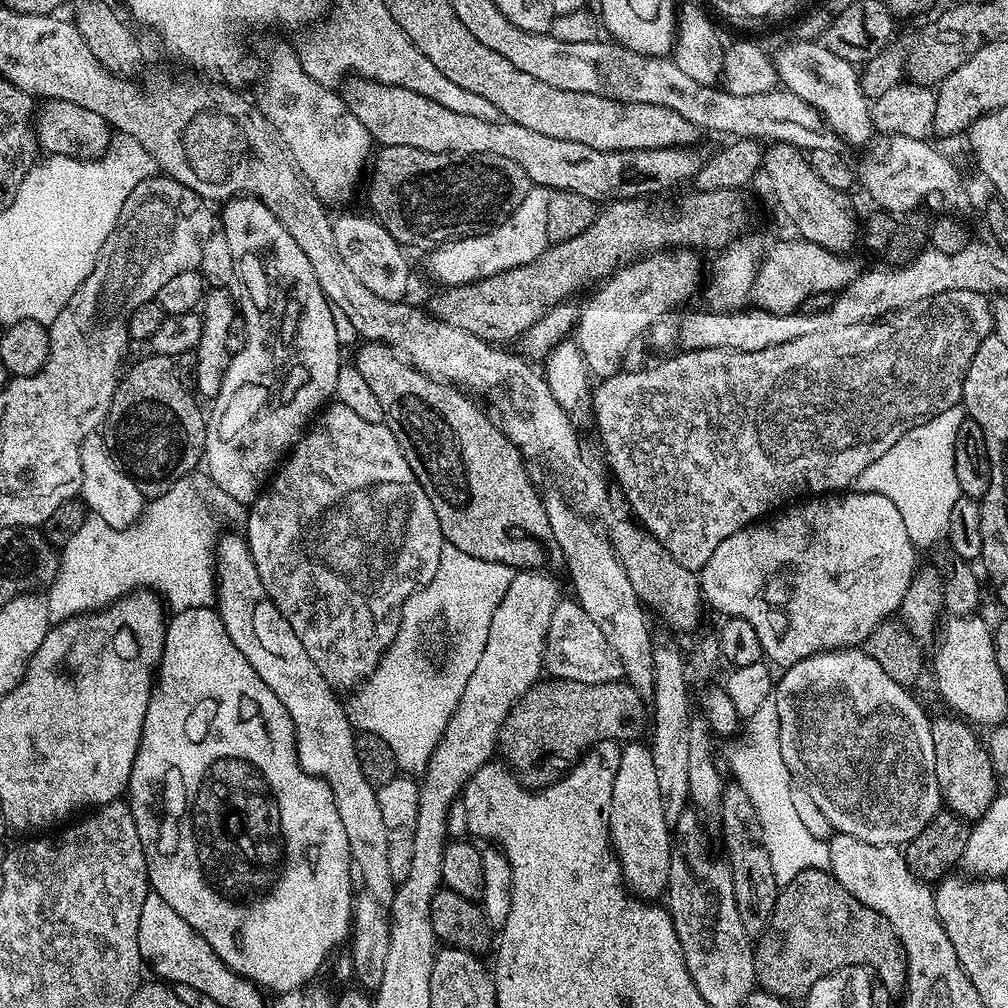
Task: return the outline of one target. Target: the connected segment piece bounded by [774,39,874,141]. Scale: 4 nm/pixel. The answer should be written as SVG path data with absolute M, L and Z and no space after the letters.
M797 39L794 44L788 44L785 48L780 48L774 52L774 63L776 65L776 74L779 83L785 89L810 106L814 106L823 115L825 124L837 137L844 140L868 140L871 141L874 136L874 125L870 111L870 102L862 94L860 85L860 74L857 65L846 62L846 58L838 58L823 42L813 42L811 40Z

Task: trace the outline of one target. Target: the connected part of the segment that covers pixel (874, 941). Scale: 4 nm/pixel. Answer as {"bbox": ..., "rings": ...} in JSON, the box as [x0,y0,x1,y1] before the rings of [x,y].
{"bbox":[752,868,908,1002],"rings":[[[822,868],[802,870],[789,884],[777,891],[774,914],[768,920],[764,933],[755,941],[752,957],[757,985],[770,995],[787,1002],[803,1001],[810,986],[814,986],[818,978],[846,966],[863,964],[874,973],[875,979],[884,989],[895,997],[903,993],[908,973],[904,947],[894,926],[890,926],[890,922],[886,922],[886,918],[882,918],[878,910],[870,910],[870,906],[854,898],[850,890],[846,890],[832,877],[831,871]]]}

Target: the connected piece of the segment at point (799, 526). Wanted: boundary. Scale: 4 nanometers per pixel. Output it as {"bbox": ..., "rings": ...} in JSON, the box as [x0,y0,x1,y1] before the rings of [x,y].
{"bbox":[698,490,918,669],"rings":[[[848,490],[843,494],[828,494],[823,498],[808,498],[803,502],[793,503],[757,523],[730,534],[730,538],[718,542],[718,550],[710,554],[710,562],[706,562],[706,566],[698,573],[700,594],[703,603],[707,607],[709,604],[714,611],[721,612],[719,614],[721,617],[733,616],[750,622],[750,626],[754,626],[754,630],[758,633],[758,642],[762,642],[765,657],[773,665],[780,664],[781,669],[786,669],[792,664],[802,662],[802,658],[810,658],[819,652],[835,652],[838,648],[854,648],[863,645],[868,635],[879,624],[883,624],[885,619],[893,614],[899,613],[900,604],[906,598],[906,590],[912,585],[918,572],[916,555],[918,555],[918,549],[910,542],[910,534],[906,534],[906,522],[902,522],[902,514],[898,506],[890,502],[890,498],[877,492]]]}

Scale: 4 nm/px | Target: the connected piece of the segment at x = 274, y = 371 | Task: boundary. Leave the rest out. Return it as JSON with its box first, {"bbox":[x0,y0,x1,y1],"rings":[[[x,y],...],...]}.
{"bbox":[203,195,342,506],"rings":[[[246,195],[227,201],[223,208],[218,224],[230,245],[237,281],[244,283],[240,296],[238,292],[238,312],[245,320],[246,340],[241,353],[231,353],[222,386],[211,401],[203,463],[206,468],[208,464],[206,475],[216,487],[237,504],[248,506],[264,491],[266,481],[304,437],[317,413],[335,397],[342,363],[340,332],[336,329],[337,313],[324,297],[322,286],[318,286],[318,278],[314,278],[310,258],[290,238],[290,230],[278,222],[276,215],[261,200]]]}

